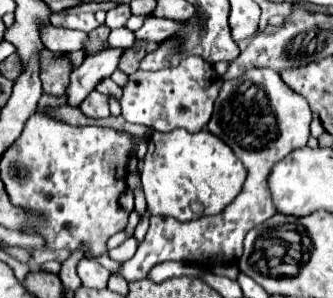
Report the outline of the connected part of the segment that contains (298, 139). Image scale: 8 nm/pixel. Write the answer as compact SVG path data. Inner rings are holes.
M254 68L246 70L246 74L240 78L224 80L216 98L216 110L208 122L208 130L222 138L244 162L248 178L242 192L218 216L204 216L190 222L152 216L144 242L138 246L133 258L122 264L119 274L127 282L142 280L148 276L152 266L166 260L186 260L196 264L236 264L242 256L242 240L246 232L276 214L268 190L268 174L272 166L292 150L306 146L310 136L310 120L312 112L308 102L290 90L276 70Z

